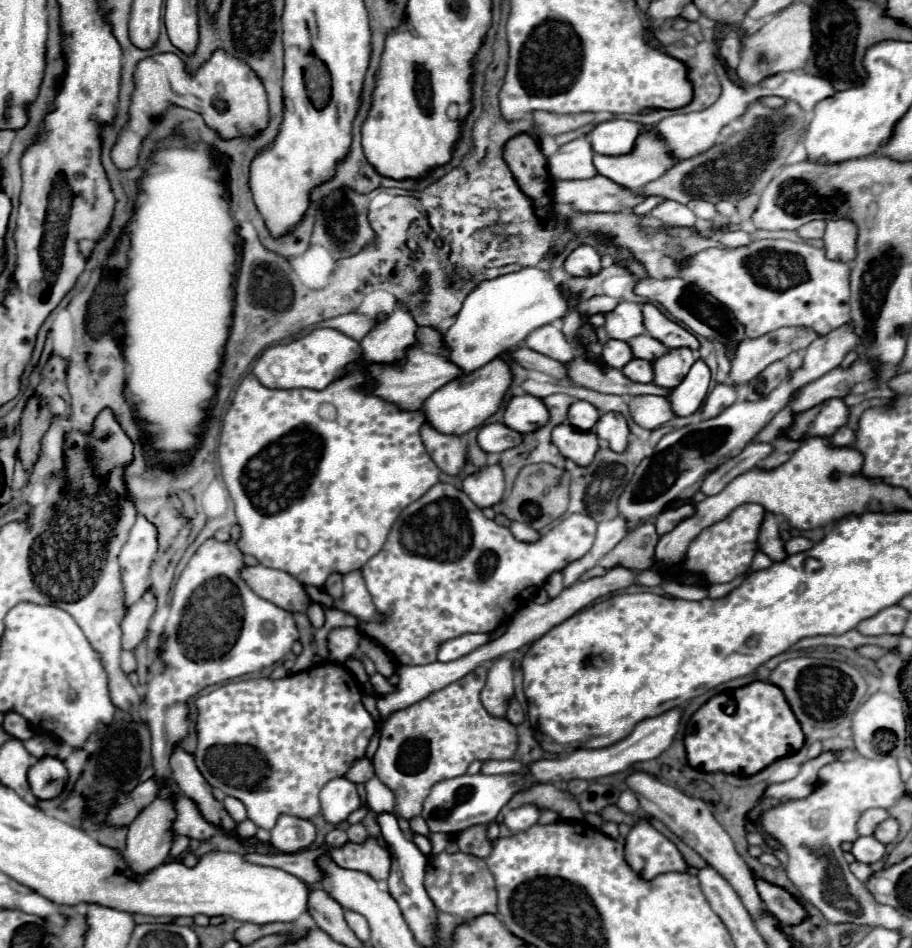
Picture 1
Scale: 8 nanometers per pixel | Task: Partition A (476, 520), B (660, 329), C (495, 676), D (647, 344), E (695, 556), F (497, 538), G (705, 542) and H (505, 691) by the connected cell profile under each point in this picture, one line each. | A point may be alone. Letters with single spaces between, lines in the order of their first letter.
A F
B
C H
D
E G

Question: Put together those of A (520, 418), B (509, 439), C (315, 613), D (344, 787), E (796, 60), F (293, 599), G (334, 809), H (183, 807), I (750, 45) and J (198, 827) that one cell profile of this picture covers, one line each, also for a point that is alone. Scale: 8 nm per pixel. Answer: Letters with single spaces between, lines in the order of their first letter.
A
B
C
D G
E I
F
H J

